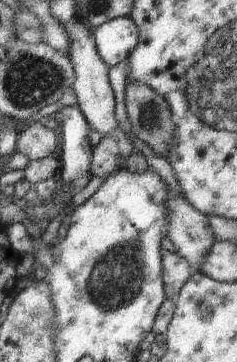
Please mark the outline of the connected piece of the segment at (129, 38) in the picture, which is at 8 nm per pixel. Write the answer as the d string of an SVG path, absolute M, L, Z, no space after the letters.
M131 16L118 17L93 30L98 52L108 66L116 66L129 58L140 44L139 26Z

